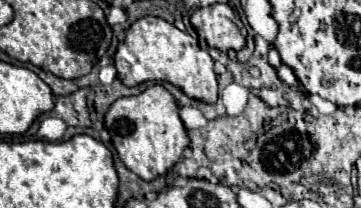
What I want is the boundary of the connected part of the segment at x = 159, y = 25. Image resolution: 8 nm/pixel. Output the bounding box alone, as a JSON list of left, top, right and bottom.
[114,16,218,104]

